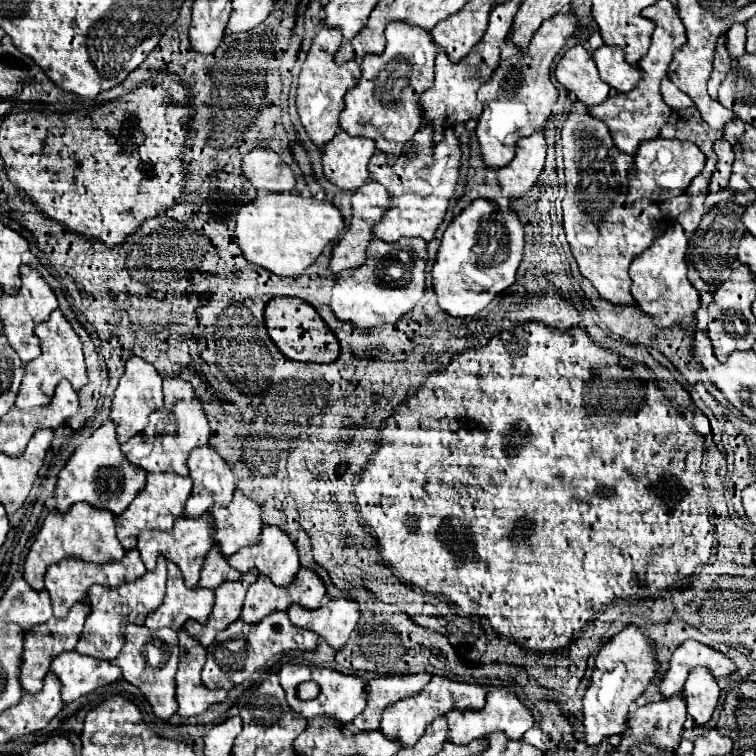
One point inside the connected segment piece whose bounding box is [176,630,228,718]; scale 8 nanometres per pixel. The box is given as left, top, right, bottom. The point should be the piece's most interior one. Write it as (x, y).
(192, 699)

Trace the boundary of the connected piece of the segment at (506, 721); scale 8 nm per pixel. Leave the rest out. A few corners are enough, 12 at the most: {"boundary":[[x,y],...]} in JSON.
{"boundary":[[494,688],[482,712],[448,712],[446,740],[468,744],[490,732],[520,740],[534,716]]}

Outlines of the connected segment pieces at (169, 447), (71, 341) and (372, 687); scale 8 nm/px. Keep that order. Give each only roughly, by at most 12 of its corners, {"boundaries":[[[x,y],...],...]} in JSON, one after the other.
{"boundaries":[[[164,378],[164,408],[136,438],[146,472],[188,476],[210,426],[190,382]],[[54,310],[34,328],[42,354],[28,362],[18,410],[48,406],[60,380],[88,382],[82,342]],[[382,676],[364,686],[366,710],[348,734],[378,730],[382,710],[420,694],[432,676]]]}

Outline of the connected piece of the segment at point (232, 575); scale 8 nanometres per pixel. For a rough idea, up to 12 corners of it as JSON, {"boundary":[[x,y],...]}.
{"boundary":[[214,548],[206,554],[200,588],[218,588],[238,580],[240,572],[230,568]]}

